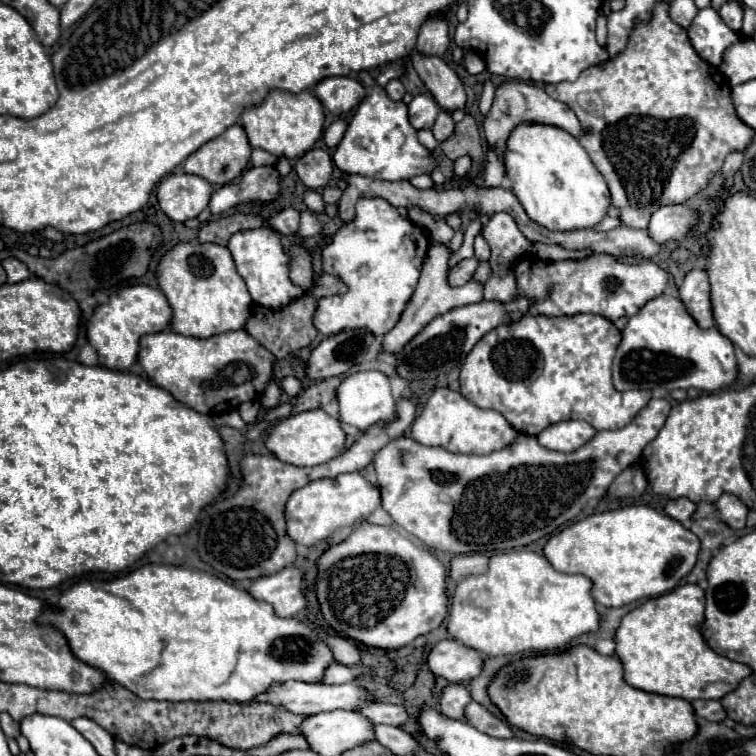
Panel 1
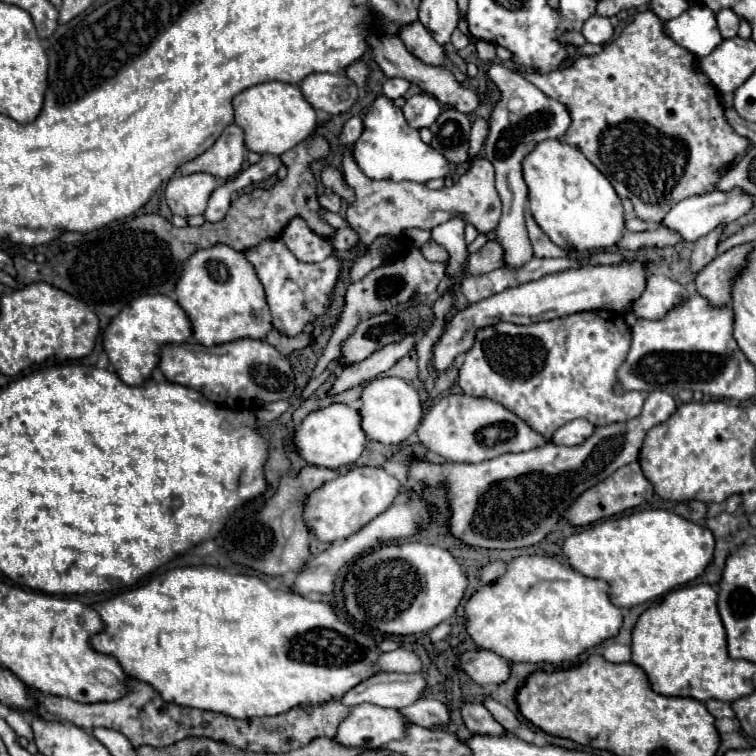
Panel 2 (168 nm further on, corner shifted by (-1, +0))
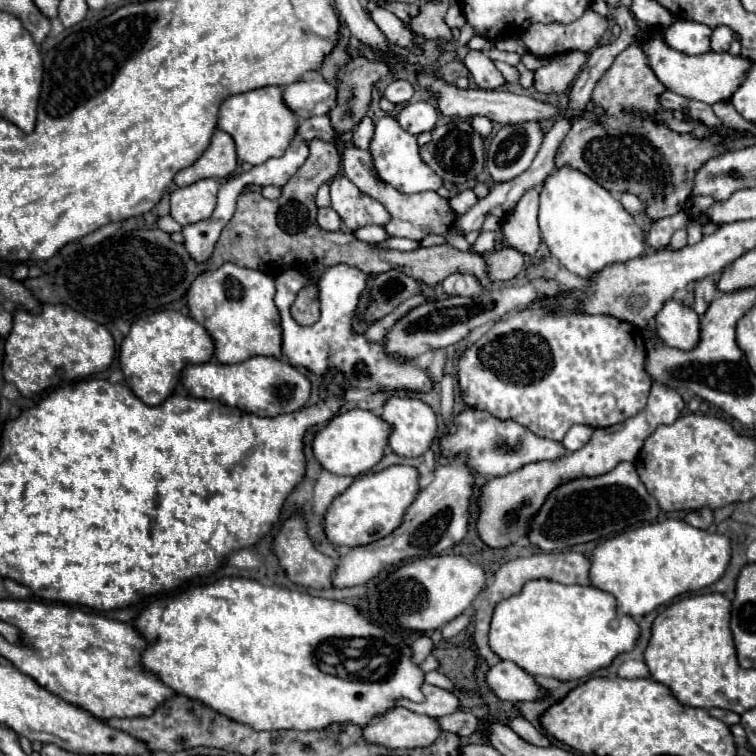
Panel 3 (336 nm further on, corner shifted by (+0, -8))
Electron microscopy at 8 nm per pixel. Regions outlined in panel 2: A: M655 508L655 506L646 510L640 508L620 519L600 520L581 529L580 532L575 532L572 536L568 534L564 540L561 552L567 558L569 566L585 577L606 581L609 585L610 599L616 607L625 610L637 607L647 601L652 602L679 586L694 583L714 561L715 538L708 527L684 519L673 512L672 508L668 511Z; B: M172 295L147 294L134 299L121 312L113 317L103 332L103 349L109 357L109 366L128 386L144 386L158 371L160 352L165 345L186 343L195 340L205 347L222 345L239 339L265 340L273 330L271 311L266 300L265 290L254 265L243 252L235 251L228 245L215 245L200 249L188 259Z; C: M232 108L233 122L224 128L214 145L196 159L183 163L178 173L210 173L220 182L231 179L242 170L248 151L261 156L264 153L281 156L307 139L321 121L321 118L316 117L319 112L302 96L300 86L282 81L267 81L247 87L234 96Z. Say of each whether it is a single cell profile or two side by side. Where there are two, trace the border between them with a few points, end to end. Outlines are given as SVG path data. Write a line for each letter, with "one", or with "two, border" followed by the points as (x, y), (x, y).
A: one
B: two, border (173, 296), (191, 322), (192, 338)
C: two, border (232, 122), (243, 132), (244, 145), (248, 150)

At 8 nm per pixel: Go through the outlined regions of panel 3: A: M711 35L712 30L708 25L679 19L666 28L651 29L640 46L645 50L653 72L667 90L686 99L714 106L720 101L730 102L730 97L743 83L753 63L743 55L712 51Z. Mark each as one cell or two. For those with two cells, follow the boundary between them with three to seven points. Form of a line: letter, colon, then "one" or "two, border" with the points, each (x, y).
A: two, border (661, 29), (659, 37), (675, 50), (691, 55), (711, 50)

